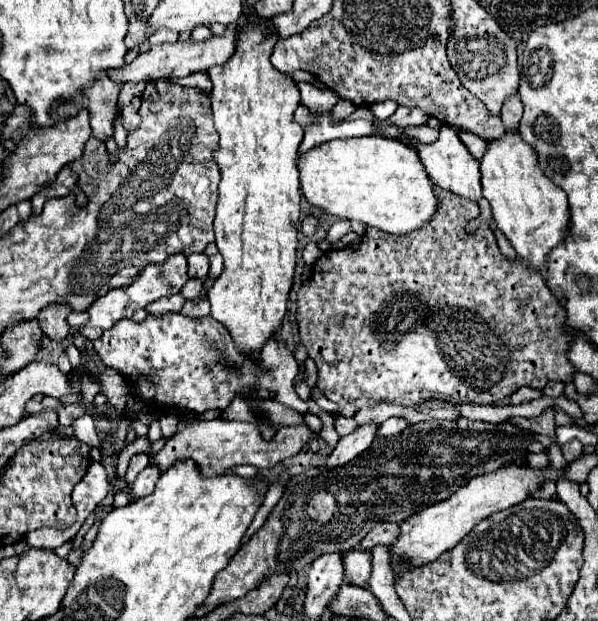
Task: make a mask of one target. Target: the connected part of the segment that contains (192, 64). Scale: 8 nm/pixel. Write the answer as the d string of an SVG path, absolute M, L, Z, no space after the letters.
M238 24L228 26L226 32L222 36L212 36L206 42L176 42L176 44L156 44L146 48L144 52L140 52L136 56L134 62L110 70L110 80L114 82L150 82L150 80L160 80L160 78L182 78L194 72L206 72L210 66L216 64L224 64L232 52L234 52L234 42L236 42L236 34L238 34Z

